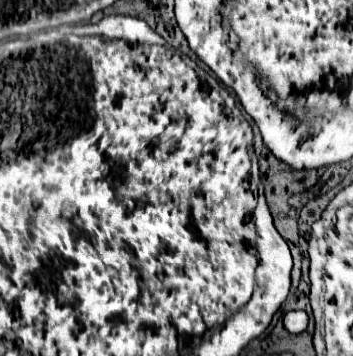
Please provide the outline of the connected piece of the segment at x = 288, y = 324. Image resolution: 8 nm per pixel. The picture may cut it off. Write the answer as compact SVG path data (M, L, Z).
M296 310L296 312L288 312L284 316L284 328L290 332L290 334L300 334L304 332L308 326L308 314L302 312L302 310Z

